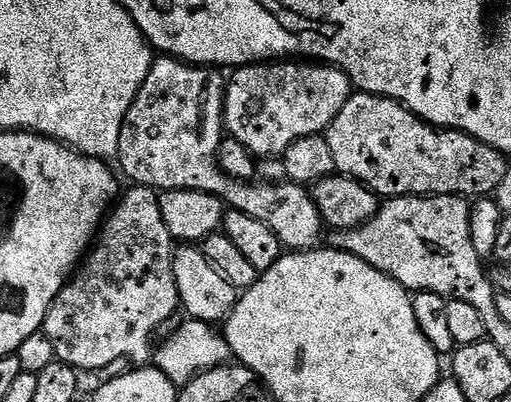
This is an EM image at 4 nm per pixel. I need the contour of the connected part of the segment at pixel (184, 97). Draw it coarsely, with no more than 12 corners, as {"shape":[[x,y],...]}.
{"shape":[[155,56],[120,127],[134,185],[210,193],[309,251],[309,188],[218,165],[227,78]]}

